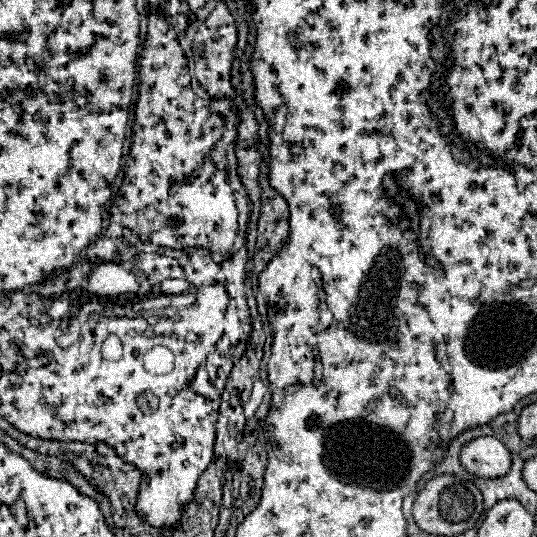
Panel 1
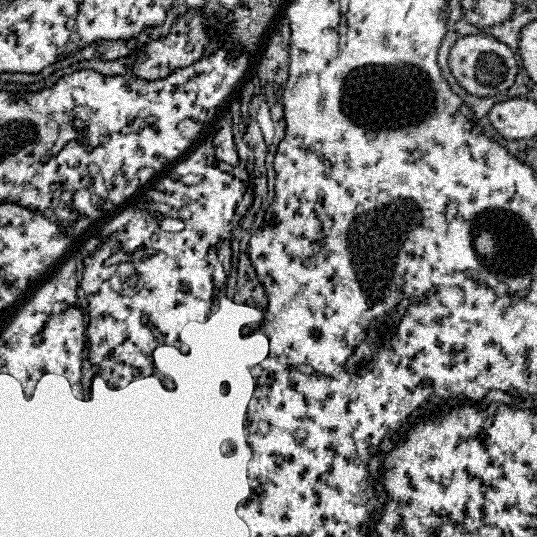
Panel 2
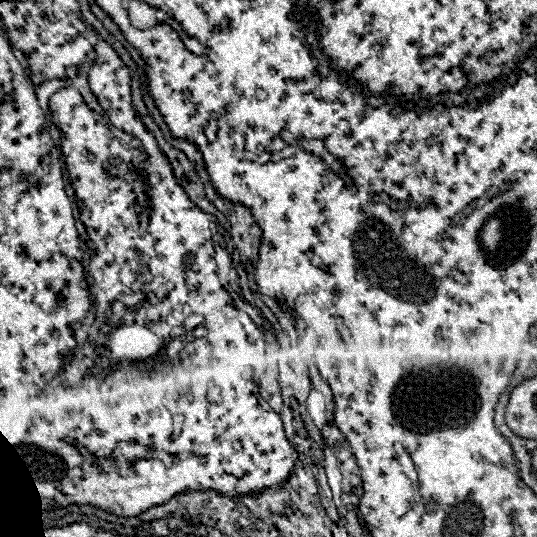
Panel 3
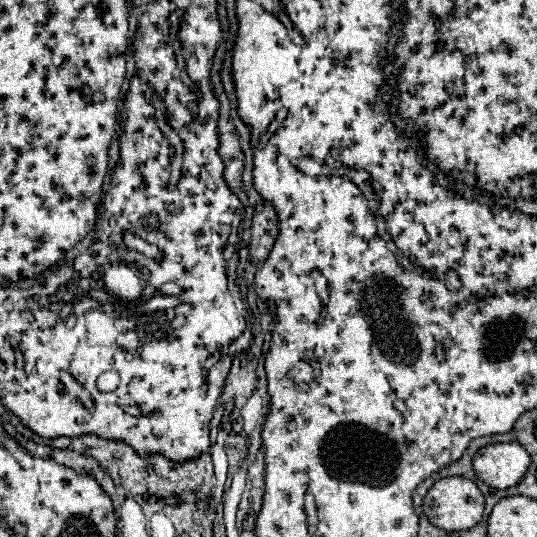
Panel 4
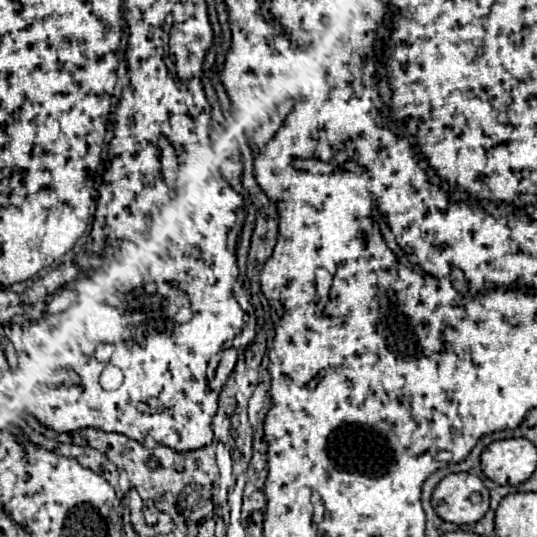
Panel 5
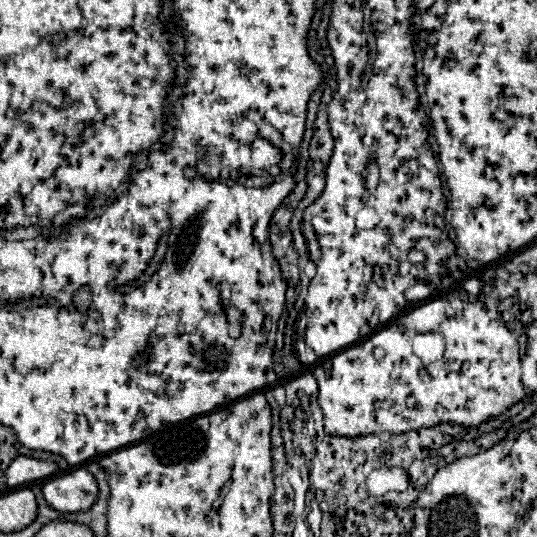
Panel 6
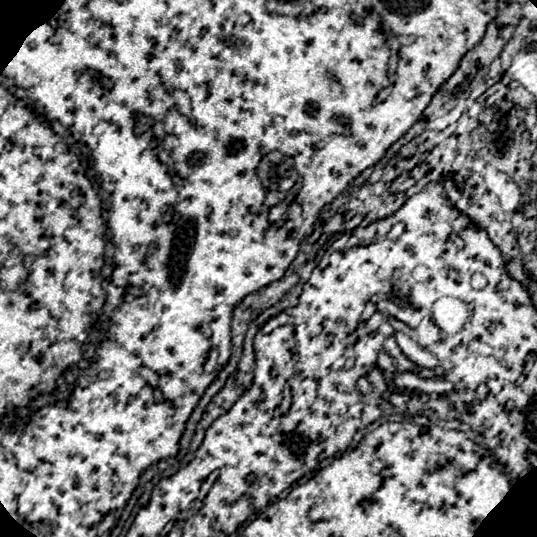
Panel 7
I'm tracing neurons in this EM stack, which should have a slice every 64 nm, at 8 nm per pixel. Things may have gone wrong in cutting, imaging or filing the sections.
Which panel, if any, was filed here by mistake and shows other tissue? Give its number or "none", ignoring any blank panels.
none

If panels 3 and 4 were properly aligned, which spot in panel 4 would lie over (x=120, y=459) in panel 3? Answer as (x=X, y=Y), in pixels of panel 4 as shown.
(x=50, y=380)

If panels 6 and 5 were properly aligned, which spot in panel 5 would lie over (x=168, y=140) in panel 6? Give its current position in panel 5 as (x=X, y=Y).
(x=374, y=131)

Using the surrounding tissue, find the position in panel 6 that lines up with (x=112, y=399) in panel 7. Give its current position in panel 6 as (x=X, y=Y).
(x=239, y=72)

